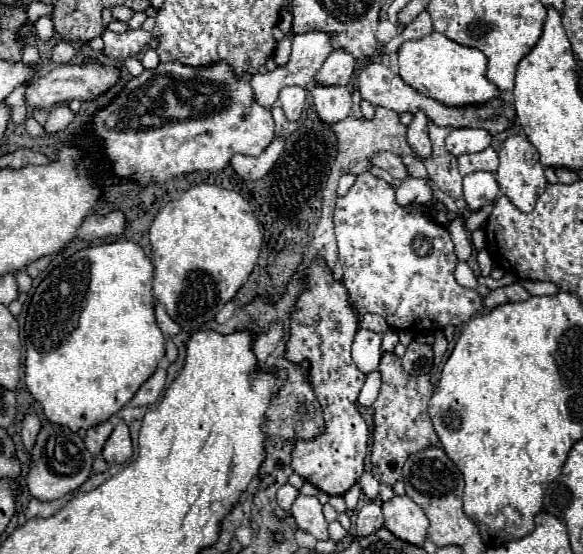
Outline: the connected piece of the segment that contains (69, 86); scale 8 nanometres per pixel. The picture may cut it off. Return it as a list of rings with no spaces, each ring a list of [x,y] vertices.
[[[88,63],[88,65],[58,65],[56,69],[52,69],[48,75],[34,79],[28,87],[26,87],[26,105],[40,109],[40,107],[50,107],[56,103],[68,103],[72,99],[92,99],[98,97],[100,93],[108,91],[116,81],[118,81],[120,73],[114,67],[102,67],[98,63]]]

